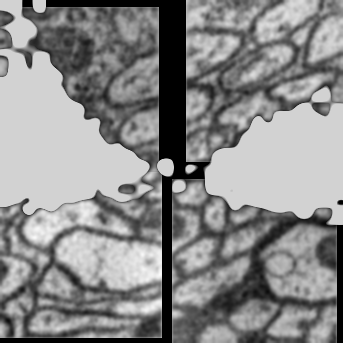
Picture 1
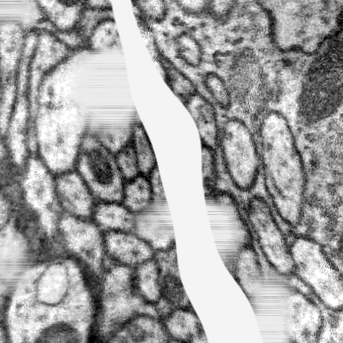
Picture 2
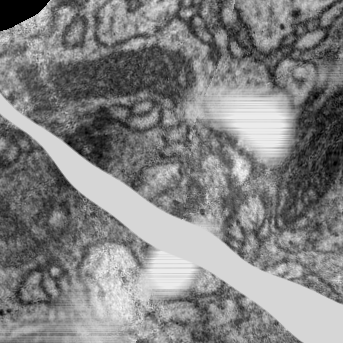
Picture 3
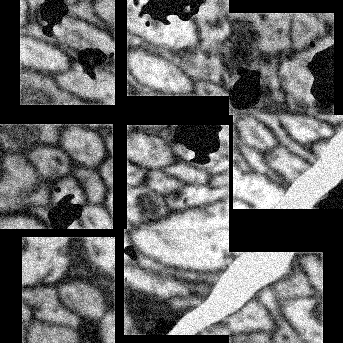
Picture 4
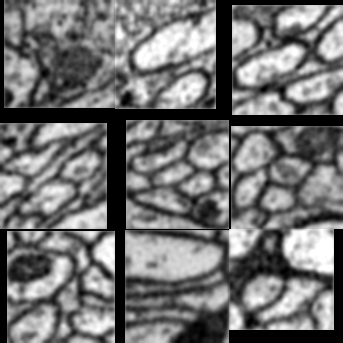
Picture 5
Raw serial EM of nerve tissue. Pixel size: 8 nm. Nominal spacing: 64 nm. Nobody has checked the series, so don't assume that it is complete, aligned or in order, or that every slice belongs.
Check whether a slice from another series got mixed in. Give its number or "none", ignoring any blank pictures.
3

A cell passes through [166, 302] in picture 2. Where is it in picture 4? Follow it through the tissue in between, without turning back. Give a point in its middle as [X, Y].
[37, 97]

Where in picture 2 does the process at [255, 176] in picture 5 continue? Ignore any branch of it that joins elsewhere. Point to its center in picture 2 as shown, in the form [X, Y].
[116, 216]

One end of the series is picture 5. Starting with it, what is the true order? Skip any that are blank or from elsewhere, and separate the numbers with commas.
5, 4, 1, 2

